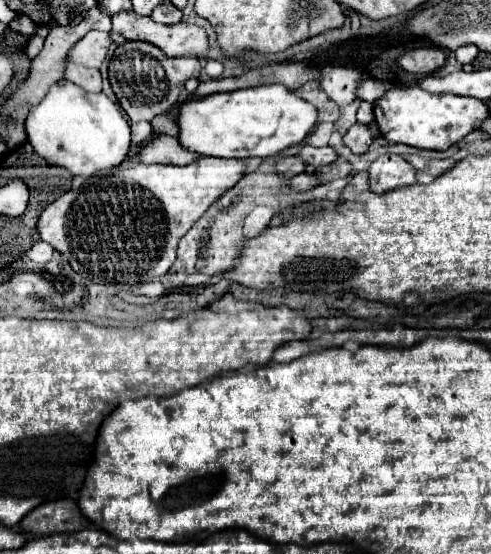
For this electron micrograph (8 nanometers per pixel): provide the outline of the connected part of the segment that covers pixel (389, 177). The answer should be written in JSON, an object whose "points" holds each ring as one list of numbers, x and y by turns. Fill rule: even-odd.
{"points":[[397,154,379,156,367,172,369,188,375,194,387,194,391,190,415,184,415,168]]}

